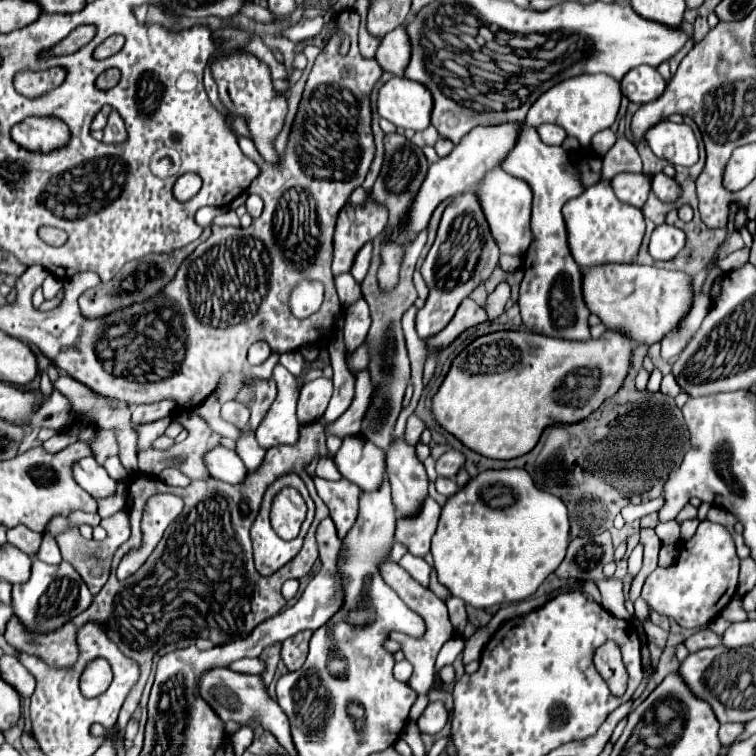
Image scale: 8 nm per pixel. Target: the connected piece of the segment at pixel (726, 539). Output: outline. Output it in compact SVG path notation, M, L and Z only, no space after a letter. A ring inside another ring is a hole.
M701 521L693 539L681 543L677 561L661 569L657 567L643 585L643 599L649 607L665 617L673 617L681 627L695 629L711 623L733 599L737 591L739 557L735 553L735 541L731 533L711 521Z

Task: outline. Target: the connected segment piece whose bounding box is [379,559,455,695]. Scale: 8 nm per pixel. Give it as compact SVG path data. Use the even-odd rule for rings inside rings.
M385 559L381 565L379 565L379 573L381 577L385 579L385 583L407 603L409 609L417 609L417 613L425 619L425 635L421 639L413 639L409 635L403 635L403 633L391 633L391 639L399 641L403 645L403 653L407 657L407 661L413 665L413 677L409 681L411 689L415 689L419 695L421 693L427 693L429 687L433 685L433 677L435 677L435 659L437 659L437 653L439 649L443 647L443 643L447 643L449 639L453 639L453 625L449 621L449 615L447 615L447 607L445 603L429 589L421 587L405 569L401 569L395 561L391 559Z

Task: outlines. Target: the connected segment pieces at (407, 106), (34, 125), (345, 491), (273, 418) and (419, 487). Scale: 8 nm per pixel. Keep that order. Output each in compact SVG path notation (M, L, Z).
M391 77L377 95L377 113L397 127L421 131L429 125L433 97L417 81Z
M53 117L47 119L27 119L15 127L11 127L11 139L35 153L51 153L69 143L69 127L63 121L57 121Z
M313 477L313 481L315 481L319 497L325 501L325 505L331 511L331 519L337 527L339 537L343 539L355 523L357 501L359 501L361 489L357 489L355 483L351 483L347 479L325 481L325 479L319 479L319 477Z
M295 378L274 380L277 385L277 399L257 427L257 441L263 449L277 445L291 445L299 439L299 421L295 415L299 389Z
M395 439L387 451L387 475L393 503L401 515L415 515L427 495L427 473L415 455L415 447L405 439Z

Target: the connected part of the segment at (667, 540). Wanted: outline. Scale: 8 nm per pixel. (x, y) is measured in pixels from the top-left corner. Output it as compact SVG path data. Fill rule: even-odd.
M677 521L659 523L655 527L655 533L661 539L661 543L665 543L665 545L677 545L679 543L679 523Z

